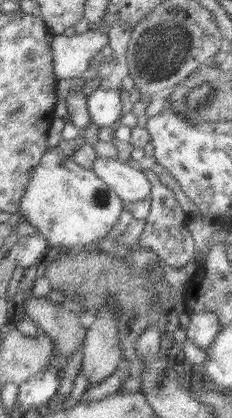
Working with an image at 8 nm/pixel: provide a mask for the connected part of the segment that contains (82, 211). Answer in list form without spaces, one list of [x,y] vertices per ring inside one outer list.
[[[54,117],[48,130],[47,148],[39,164],[32,170],[17,212],[35,226],[38,234],[55,248],[94,247],[118,223],[123,200],[92,169],[76,163],[61,150],[62,118]]]

